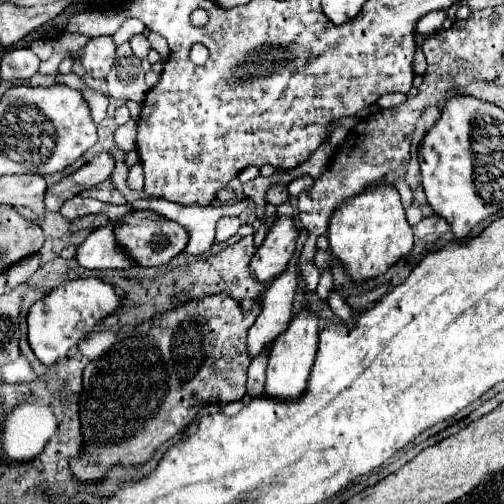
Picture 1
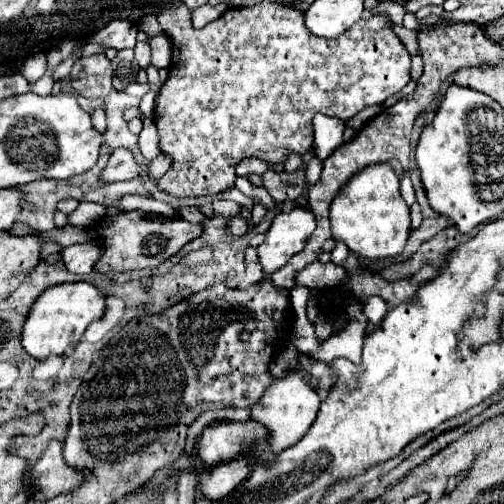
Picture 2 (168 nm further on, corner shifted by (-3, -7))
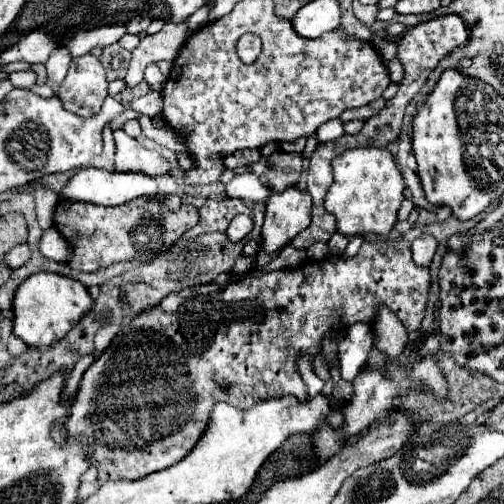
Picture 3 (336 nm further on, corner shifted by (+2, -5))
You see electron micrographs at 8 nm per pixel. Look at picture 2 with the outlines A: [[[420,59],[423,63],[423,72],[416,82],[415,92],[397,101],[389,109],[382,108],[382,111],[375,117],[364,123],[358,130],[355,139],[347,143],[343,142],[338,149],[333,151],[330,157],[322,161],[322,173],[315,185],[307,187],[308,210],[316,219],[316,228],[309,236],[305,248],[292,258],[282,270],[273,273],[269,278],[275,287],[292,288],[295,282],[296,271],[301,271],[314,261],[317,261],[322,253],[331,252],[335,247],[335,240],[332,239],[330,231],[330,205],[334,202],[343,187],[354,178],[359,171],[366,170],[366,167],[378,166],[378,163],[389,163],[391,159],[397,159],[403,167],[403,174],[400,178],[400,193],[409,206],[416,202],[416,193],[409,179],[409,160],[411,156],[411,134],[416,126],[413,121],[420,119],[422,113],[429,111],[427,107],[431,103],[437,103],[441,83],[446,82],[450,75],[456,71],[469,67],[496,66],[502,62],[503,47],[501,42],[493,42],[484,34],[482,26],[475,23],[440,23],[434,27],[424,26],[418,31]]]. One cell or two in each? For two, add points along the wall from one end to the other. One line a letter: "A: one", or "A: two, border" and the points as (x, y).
A: one

